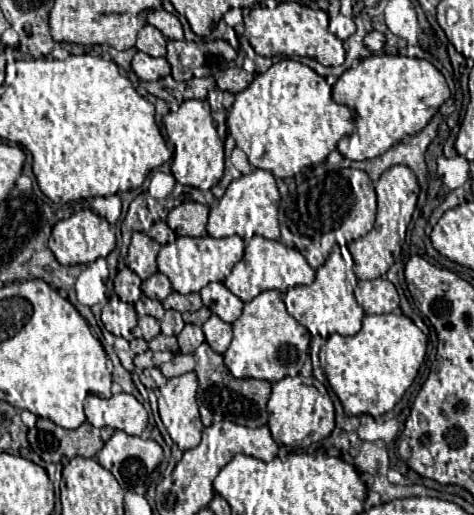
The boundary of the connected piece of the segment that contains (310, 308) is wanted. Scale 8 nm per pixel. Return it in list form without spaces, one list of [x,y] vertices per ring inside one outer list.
[[[336,245],[332,249],[332,255],[328,257],[328,261],[316,271],[316,281],[308,287],[294,287],[286,293],[284,303],[288,313],[294,317],[300,324],[304,325],[311,335],[320,335],[320,337],[328,337],[332,333],[340,333],[340,335],[356,335],[362,327],[362,317],[364,311],[362,307],[356,303],[354,293],[352,293],[352,285],[346,279],[346,271],[344,271],[344,259],[340,255],[340,247]]]

